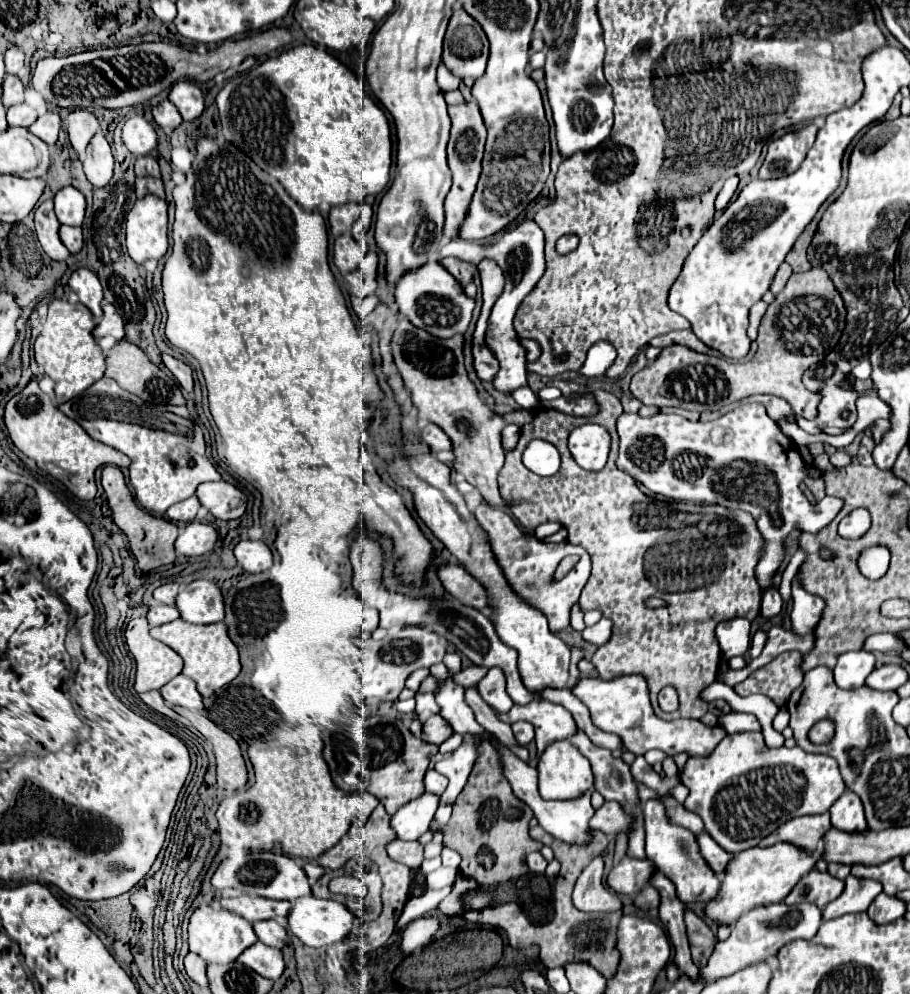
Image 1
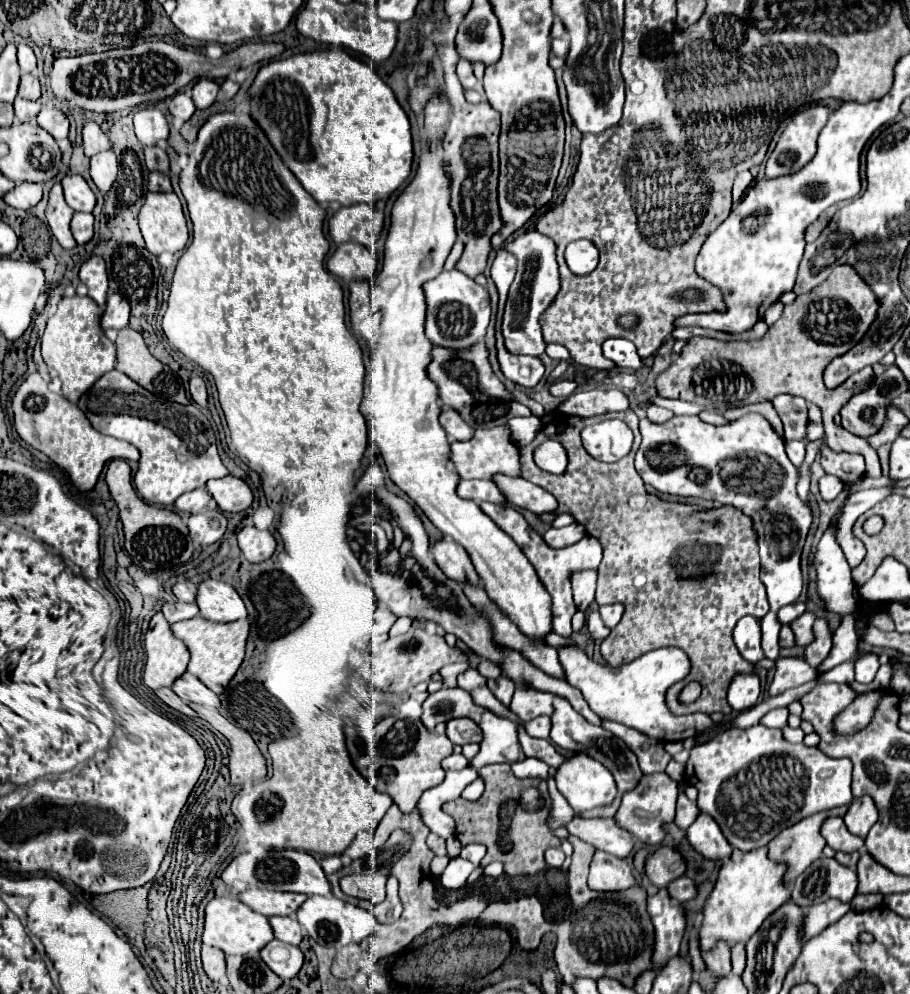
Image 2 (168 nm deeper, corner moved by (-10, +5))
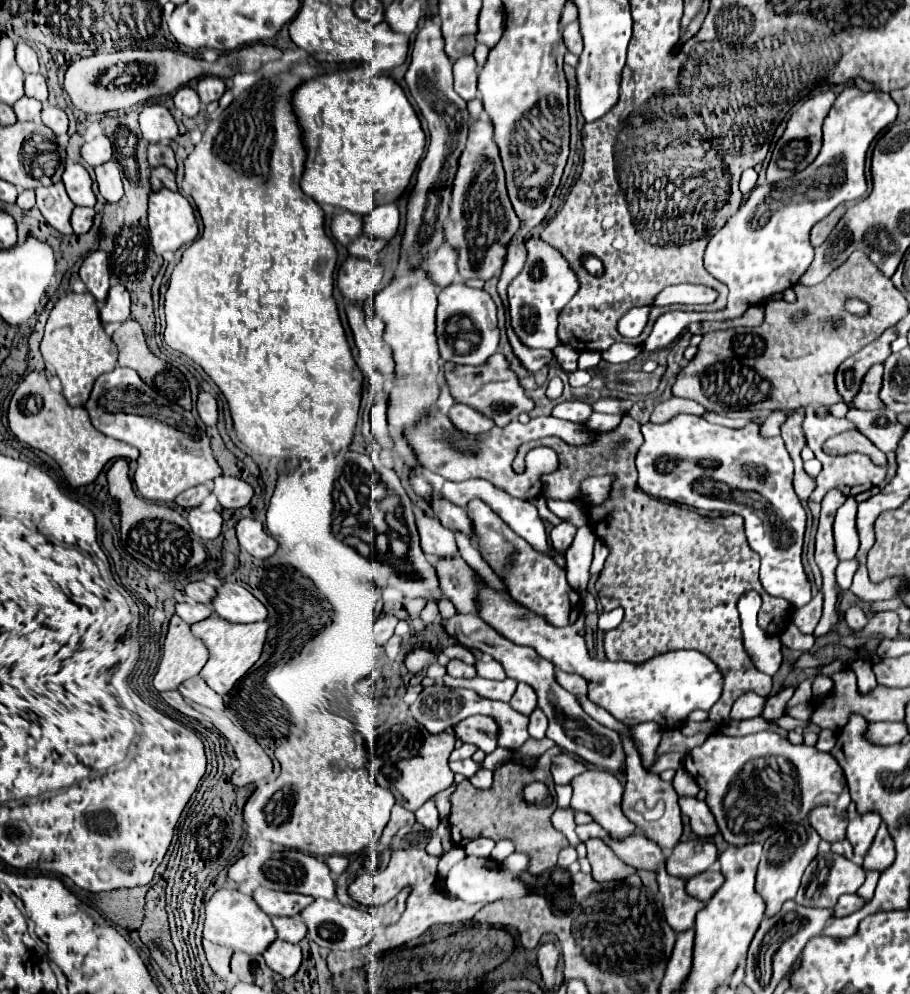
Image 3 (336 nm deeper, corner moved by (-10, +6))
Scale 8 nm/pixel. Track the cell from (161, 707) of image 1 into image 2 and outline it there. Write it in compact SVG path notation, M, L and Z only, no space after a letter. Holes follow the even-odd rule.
M160 688L160 690L156 690L156 696L158 696L164 704L168 704L170 708L174 708L174 710L186 714L186 716L196 716L196 712L194 712L188 704L184 704L184 702L172 692L172 688Z

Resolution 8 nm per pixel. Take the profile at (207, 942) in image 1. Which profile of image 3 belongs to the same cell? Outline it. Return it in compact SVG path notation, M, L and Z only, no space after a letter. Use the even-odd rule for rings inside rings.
M218 889L206 903L204 939L216 945L244 951L248 955L256 955L268 949L268 945L276 939L276 931L272 927L270 917L256 905L256 901L250 895L244 895L234 889Z

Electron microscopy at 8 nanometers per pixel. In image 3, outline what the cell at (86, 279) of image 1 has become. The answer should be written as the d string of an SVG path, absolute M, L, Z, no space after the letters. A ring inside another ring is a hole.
M94 251L90 253L82 267L80 267L80 279L88 287L88 291L98 299L104 301L110 287L110 269L108 269L108 255L106 251Z

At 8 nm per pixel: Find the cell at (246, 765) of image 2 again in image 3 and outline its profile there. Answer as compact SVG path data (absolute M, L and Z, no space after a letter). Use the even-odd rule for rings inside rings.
M200 707L198 711L208 713L210 721L216 725L216 729L232 743L232 747L236 751L236 757L240 761L238 771L232 775L232 783L236 787L250 785L250 783L254 783L258 779L264 779L272 773L272 761L264 753L264 749L258 745L254 735L250 735L242 727L234 725L224 713L216 713L216 711L210 711L206 707Z

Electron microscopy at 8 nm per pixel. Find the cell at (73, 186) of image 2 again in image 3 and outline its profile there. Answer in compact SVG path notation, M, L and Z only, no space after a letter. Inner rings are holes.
M68 163L62 181L66 185L68 197L76 205L80 205L80 207L94 207L96 197L92 193L92 179L90 179L88 171L80 163Z

